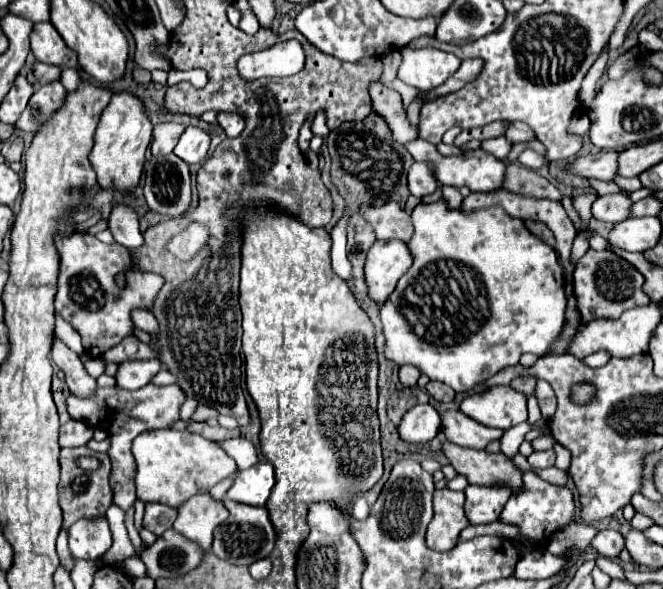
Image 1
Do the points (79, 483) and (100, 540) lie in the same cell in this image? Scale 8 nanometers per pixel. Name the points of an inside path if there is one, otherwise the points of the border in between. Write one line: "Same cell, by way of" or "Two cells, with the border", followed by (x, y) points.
Two cells, with the border (68, 530), (77, 521), (80, 521), (81, 519), (91, 520), (106, 516)

